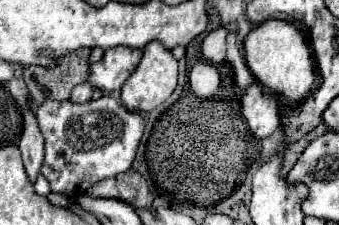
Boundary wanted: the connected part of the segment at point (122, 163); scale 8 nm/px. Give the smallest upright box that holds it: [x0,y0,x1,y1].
[37,96,145,196]

